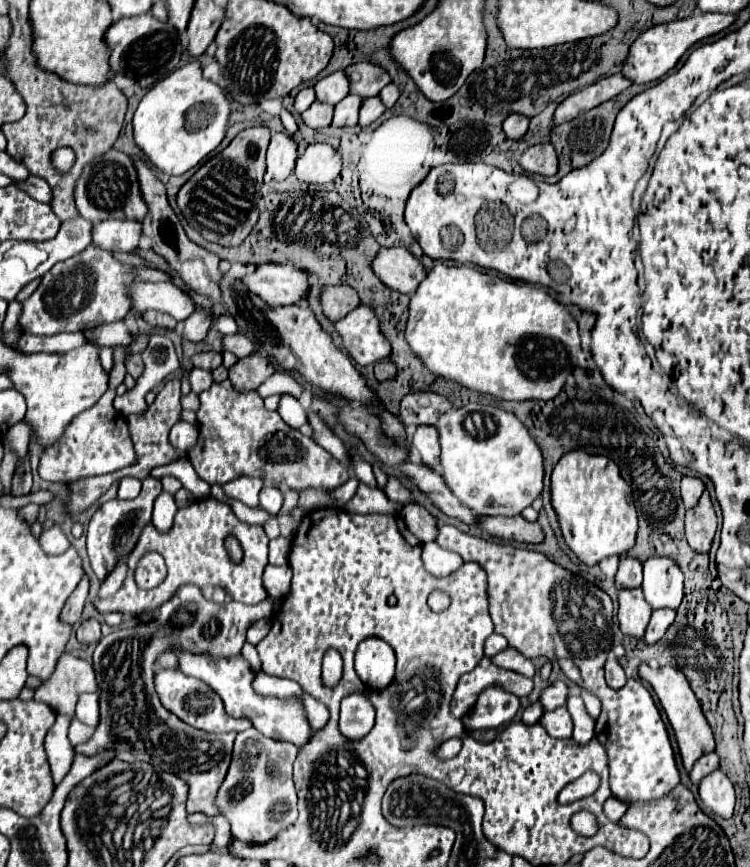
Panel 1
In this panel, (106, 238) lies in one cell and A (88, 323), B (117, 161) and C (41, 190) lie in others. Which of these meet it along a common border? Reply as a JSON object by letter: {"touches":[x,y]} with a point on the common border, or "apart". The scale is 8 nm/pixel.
{"A":{"touches":[101,248]},"B":{"touches":[118,219]},"C":"apart"}

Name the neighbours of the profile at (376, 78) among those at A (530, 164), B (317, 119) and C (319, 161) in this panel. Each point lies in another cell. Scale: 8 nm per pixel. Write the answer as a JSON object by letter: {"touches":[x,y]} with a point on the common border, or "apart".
{"A":"apart","B":"apart","C":"apart"}

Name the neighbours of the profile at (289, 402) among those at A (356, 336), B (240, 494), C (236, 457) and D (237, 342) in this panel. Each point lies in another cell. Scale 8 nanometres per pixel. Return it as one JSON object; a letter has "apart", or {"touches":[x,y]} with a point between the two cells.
{"A":"apart","B":"apart","C":{"touches":[285,422]},"D":"apart"}

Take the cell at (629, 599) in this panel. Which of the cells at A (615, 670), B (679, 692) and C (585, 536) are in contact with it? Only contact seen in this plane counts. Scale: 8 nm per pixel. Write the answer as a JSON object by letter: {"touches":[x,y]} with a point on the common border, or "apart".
{"A":"apart","B":"apart","C":"apart"}

